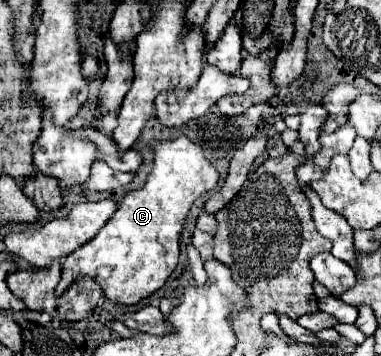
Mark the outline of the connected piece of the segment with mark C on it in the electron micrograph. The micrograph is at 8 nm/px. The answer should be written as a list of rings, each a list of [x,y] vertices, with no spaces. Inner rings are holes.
[[[188,137],[154,143],[154,167],[142,189],[128,193],[118,205],[114,217],[100,233],[68,255],[62,267],[62,281],[56,297],[64,293],[78,277],[92,277],[104,297],[116,305],[136,305],[140,299],[158,291],[174,273],[180,257],[180,235],[192,203],[216,189],[218,171],[204,159],[202,149]]]

